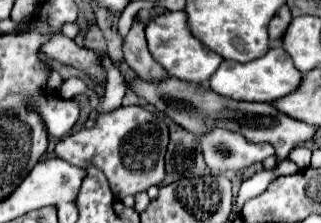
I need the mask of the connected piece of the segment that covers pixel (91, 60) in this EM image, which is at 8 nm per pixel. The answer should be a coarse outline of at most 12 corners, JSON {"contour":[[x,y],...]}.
{"contour":[[56,34],[40,48],[52,60],[106,78],[100,58],[74,40]]}

